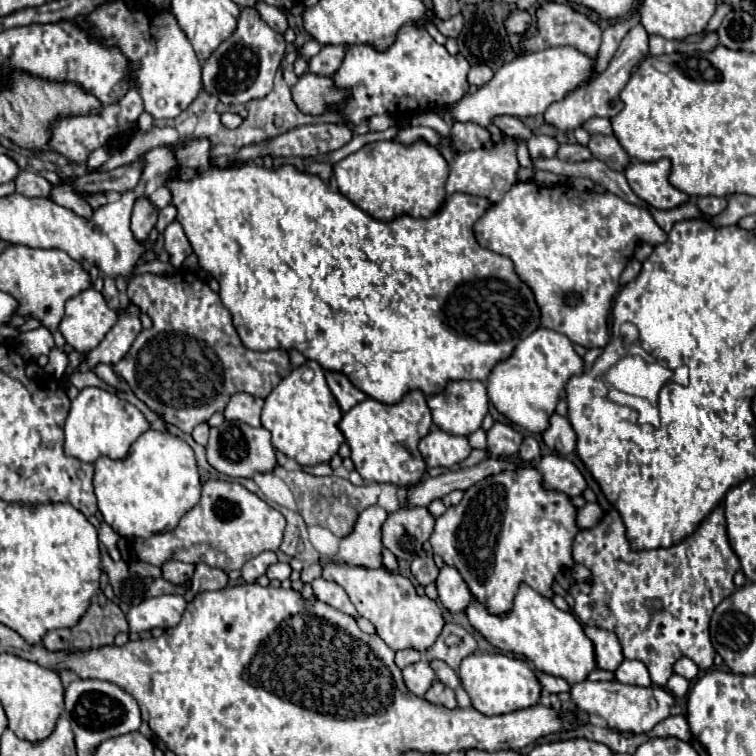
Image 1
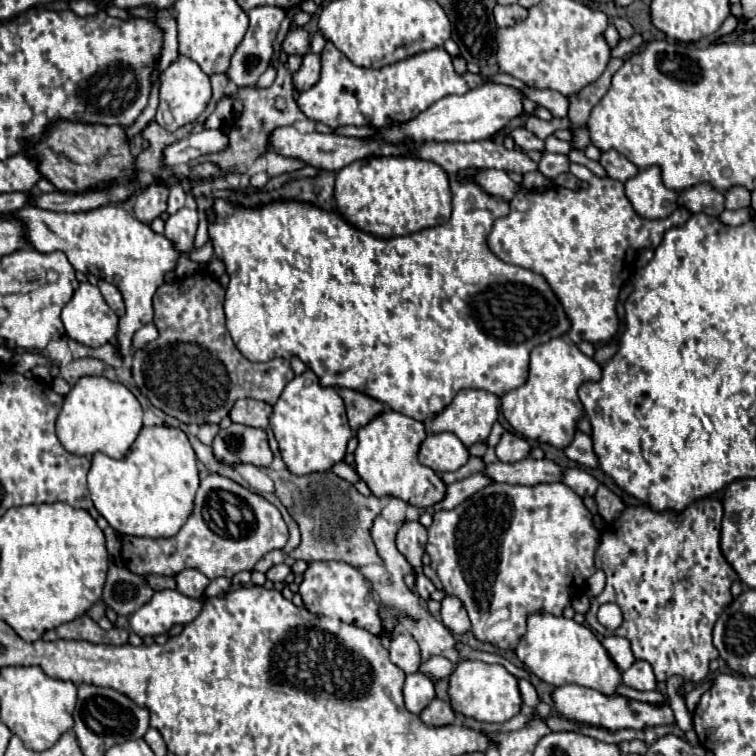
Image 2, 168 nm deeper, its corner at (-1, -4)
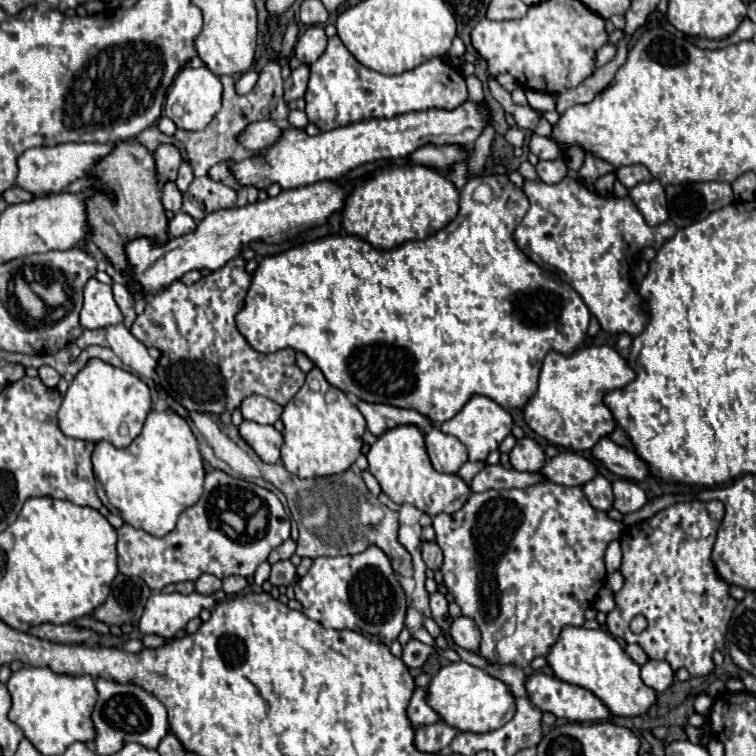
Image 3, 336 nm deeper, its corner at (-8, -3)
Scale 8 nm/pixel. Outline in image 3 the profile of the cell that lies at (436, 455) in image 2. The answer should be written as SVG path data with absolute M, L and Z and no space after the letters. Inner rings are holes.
M436 426L424 436L424 440L426 440L426 450L430 456L430 462L438 472L456 474L460 470L460 466L468 460L464 444L458 438L444 434Z

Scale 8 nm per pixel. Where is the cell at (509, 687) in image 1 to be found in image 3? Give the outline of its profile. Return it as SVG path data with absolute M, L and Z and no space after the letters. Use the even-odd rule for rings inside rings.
M450 662L442 666L426 688L426 702L448 726L472 734L492 732L512 720L512 712L516 712L514 696L510 694L508 686L482 668L470 666L466 662Z

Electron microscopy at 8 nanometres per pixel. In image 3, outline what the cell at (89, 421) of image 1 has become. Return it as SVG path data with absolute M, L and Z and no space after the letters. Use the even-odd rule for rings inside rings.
M90 358L68 386L58 412L58 422L60 430L70 438L90 442L108 440L116 448L124 448L140 434L150 408L150 388L136 374L116 368L100 358Z

